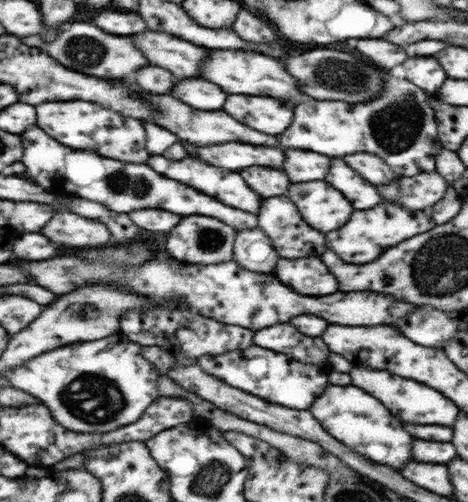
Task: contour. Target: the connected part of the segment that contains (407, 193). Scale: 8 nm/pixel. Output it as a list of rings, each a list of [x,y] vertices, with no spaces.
[[[436,170],[404,177],[400,182],[401,196],[395,204],[401,204],[408,210],[427,211],[445,196],[449,186],[451,184],[447,184]]]

